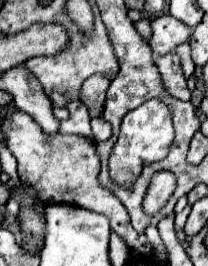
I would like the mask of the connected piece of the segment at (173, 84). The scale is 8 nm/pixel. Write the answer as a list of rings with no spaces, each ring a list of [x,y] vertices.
[[[172,52],[172,54],[166,54],[166,56],[156,56],[154,62],[156,62],[156,66],[162,74],[162,80],[164,80],[168,94],[178,98],[178,100],[190,100],[192,92],[186,86],[186,76],[184,76],[178,54]]]

